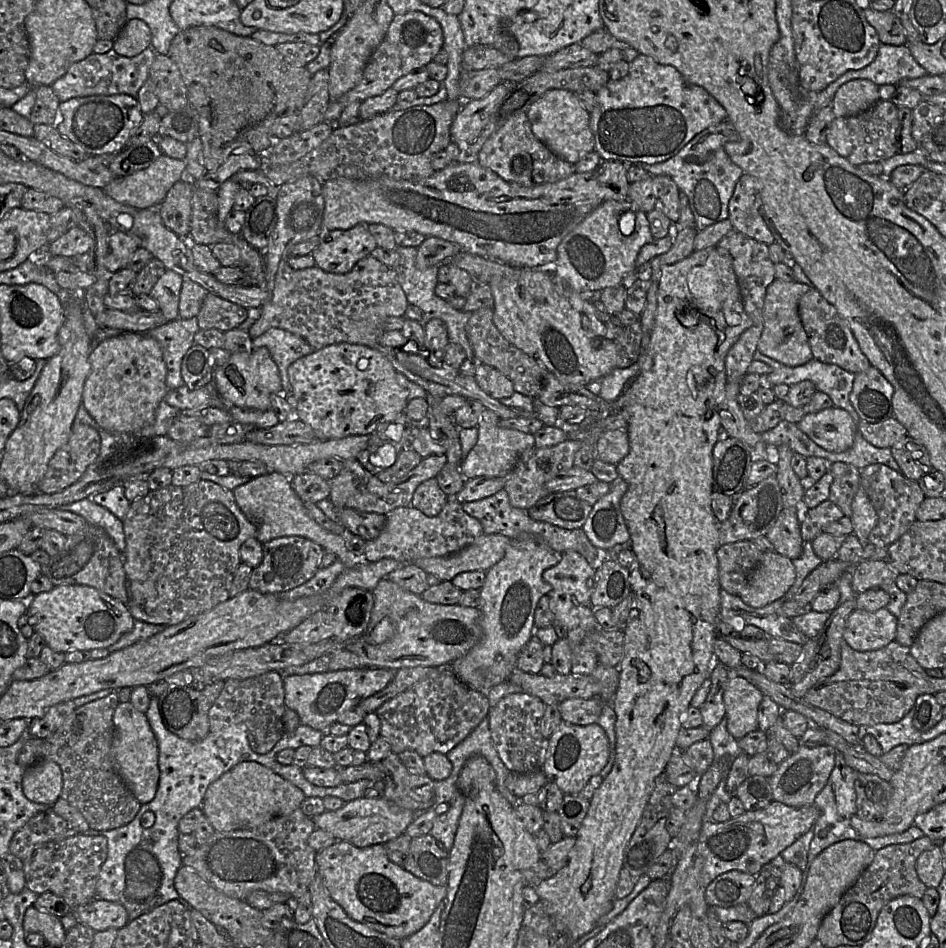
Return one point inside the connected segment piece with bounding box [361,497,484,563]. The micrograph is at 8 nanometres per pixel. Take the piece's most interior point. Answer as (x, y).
(408, 535)

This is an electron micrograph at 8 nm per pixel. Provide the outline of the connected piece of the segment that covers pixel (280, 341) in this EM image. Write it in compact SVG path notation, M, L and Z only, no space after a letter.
M271 328L252 340L253 350L261 347L269 350L279 370L285 397L294 411L296 399L289 382L288 368L297 359L315 349L304 338L280 328Z

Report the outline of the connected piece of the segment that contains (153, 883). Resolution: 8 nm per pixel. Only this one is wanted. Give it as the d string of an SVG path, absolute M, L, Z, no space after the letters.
M151 697L146 716L156 737L159 750L158 766L160 775L155 797L152 801L142 804L135 818L128 824L111 830L94 830L89 828L86 832L86 835L101 835L107 839L107 858L102 864L99 872L94 899L107 900L121 904L126 909L130 921L171 900L180 901L187 909L192 907L178 894L174 886L174 879L178 869L182 866L183 857L178 848L178 838L180 835L178 823L186 813L194 808L201 807L209 785L220 778L224 773L231 770L238 763L255 761L266 766L299 787L307 798L335 796L343 799L345 802L350 802L366 795L373 795L374 793L375 782L368 779L350 783L343 782L335 787L322 787L309 782L303 774L302 767L296 766L293 763L283 765L277 761L276 755L283 749L292 748L296 750L301 746L320 746L321 740L327 732L316 730L310 726L301 724L294 732L284 732L273 749L265 754L258 754L252 750L248 742L247 727L245 724L239 723L216 732L209 732L207 736L200 740L187 740L173 734L164 726L158 710L157 697Z

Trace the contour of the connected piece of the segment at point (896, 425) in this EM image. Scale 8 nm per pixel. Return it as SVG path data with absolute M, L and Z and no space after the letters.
M894 416L876 423L860 420L857 430L877 448L891 448L908 434L906 428Z

